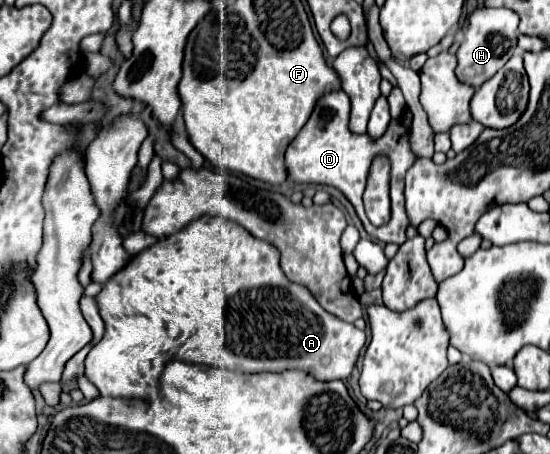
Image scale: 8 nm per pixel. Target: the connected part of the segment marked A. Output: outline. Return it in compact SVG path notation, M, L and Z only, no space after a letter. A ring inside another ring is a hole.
M205 215L201 219L195 219L181 231L167 235L165 239L159 239L155 245L151 245L145 251L131 257L131 261L123 269L119 269L115 275L109 277L109 281L103 285L103 289L95 295L95 303L105 321L105 337L89 351L89 355L85 359L85 375L101 391L103 397L115 397L115 399L141 399L141 401L151 403L151 399L155 399L159 395L157 393L159 379L161 379L163 367L169 361L185 361L185 363L201 363L201 365L213 365L213 367L223 367L223 369L239 369L243 373L261 373L261 371L279 373L285 369L299 369L299 371L307 371L309 375L313 375L319 381L335 381L335 379L345 381L351 375L351 371L355 369L359 353L367 341L365 331L361 331L353 323L347 323L347 321L331 315L329 311L325 311L319 305L319 301L313 297L313 293L307 291L307 287L291 283L285 277L285 273L279 267L277 249L273 245L253 237L239 223L227 221L227 219L221 219L215 215Z

